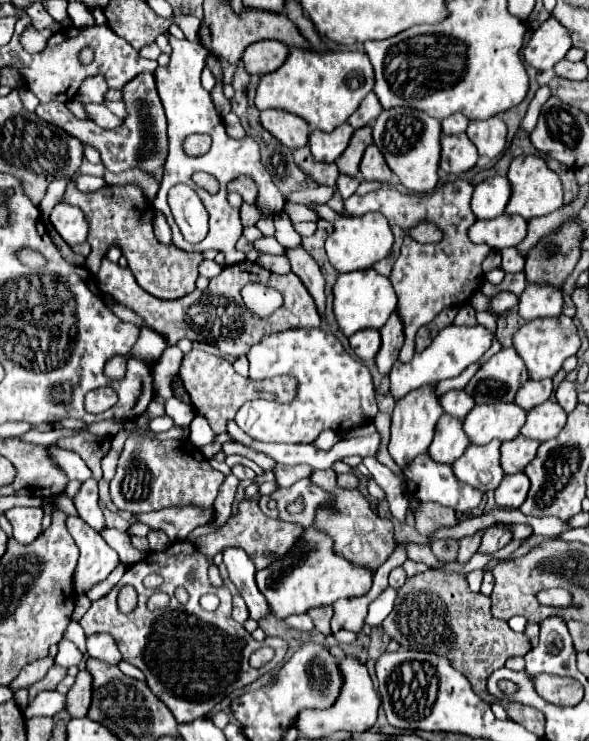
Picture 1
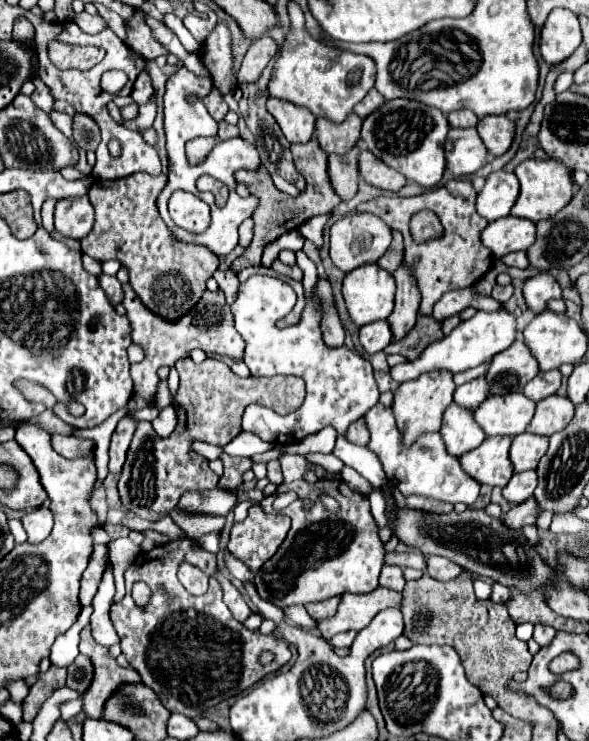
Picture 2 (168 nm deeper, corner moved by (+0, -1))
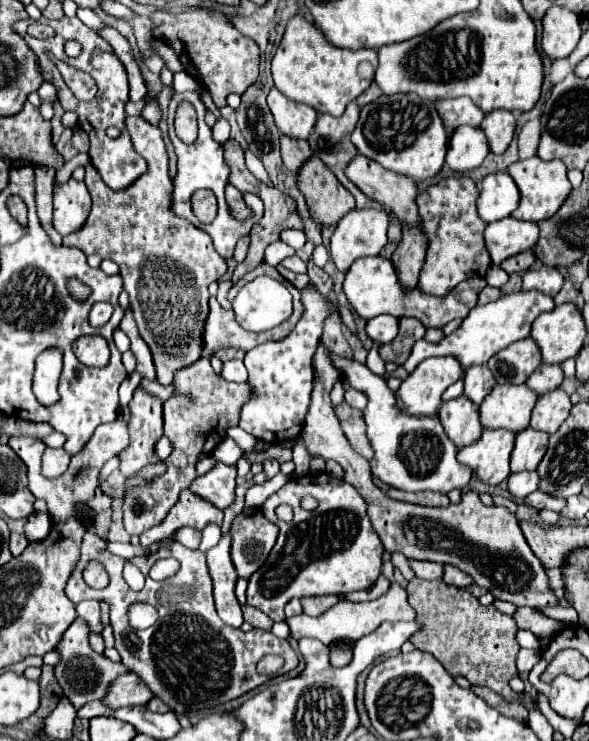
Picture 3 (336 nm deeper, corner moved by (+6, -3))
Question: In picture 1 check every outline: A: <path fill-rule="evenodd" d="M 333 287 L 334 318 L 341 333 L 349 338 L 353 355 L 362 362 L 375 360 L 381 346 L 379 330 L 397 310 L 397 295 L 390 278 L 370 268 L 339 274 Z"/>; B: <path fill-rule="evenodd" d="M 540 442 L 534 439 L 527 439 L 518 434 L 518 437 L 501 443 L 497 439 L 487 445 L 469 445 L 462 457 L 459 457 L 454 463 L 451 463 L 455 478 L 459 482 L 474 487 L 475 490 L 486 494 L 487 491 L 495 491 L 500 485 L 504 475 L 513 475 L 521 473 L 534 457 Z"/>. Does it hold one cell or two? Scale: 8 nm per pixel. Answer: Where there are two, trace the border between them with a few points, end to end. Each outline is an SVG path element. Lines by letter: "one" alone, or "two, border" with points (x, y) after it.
A: two, border (378, 330), (376, 328), (362, 328), (349, 338)
B: two, border (501, 443), (498, 449), (499, 462), (501, 470), (505, 474)

